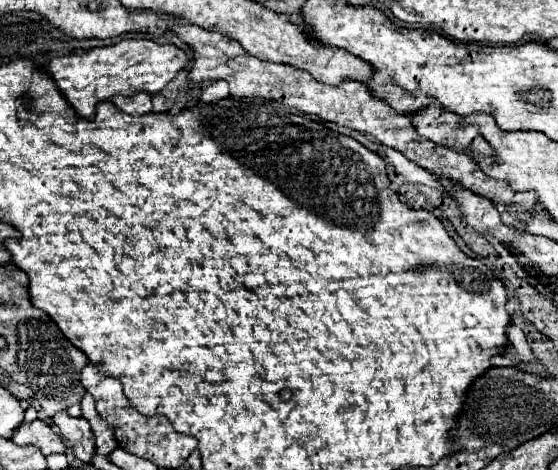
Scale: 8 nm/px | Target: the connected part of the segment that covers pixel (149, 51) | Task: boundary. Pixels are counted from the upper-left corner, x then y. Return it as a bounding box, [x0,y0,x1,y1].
[46,38,188,120]

